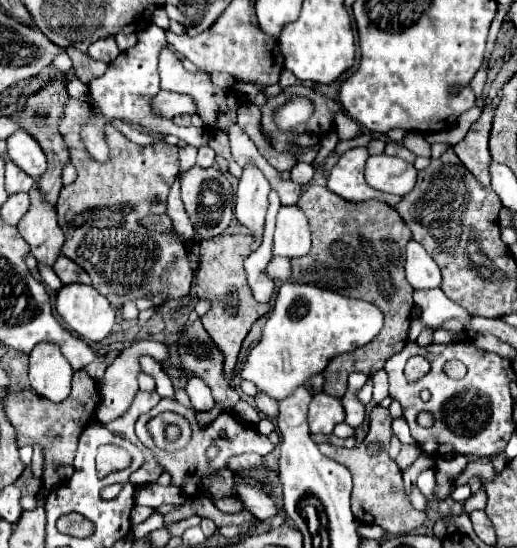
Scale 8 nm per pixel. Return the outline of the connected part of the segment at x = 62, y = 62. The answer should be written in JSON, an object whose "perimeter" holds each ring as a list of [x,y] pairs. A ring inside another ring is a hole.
{"perimeter":[[[65,49],[55,57],[53,65],[58,73],[67,73],[70,70],[72,61]]]}

